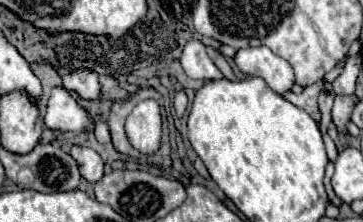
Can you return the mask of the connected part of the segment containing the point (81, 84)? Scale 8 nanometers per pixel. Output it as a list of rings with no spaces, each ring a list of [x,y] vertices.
[[[55,64],[55,70],[59,72],[59,76],[63,80],[63,86],[67,90],[77,92],[85,100],[97,100],[99,98],[101,86],[99,86],[95,70],[89,70],[89,68],[73,70],[73,68],[67,68],[67,66],[57,66],[57,64]]]

